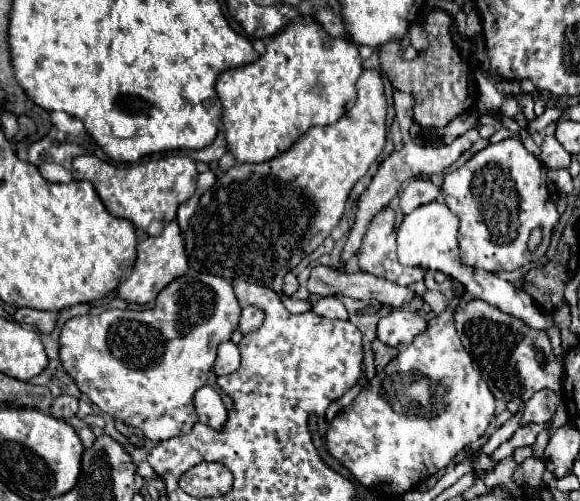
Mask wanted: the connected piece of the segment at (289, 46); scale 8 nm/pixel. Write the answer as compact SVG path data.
M318 22L288 24L270 40L264 56L252 64L226 70L216 82L216 92L224 106L222 122L228 150L238 162L266 162L288 150L288 146L292 146L292 142L296 142L312 126L334 124L348 110L348 104L356 100L354 84L360 72L362 58L356 44L330 36Z

